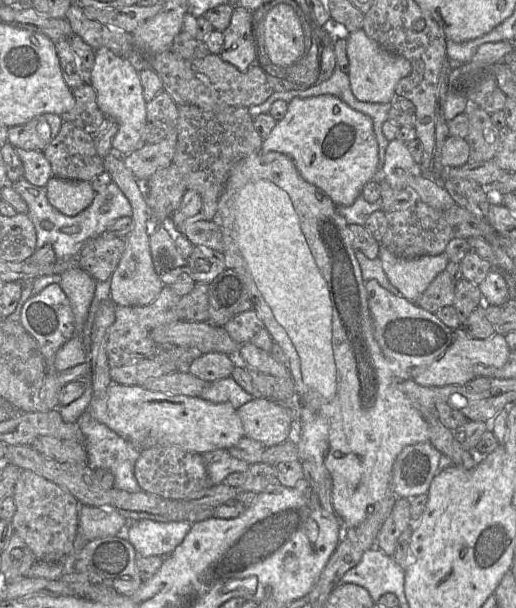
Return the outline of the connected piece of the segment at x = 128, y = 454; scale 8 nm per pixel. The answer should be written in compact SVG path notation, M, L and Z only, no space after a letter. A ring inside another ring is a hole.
M88 410L78 418L76 423L84 435L83 446L87 453L87 465L92 470L109 470L114 476L113 486L116 489L132 493L142 491L134 475L134 466L141 450L106 425L95 420Z

